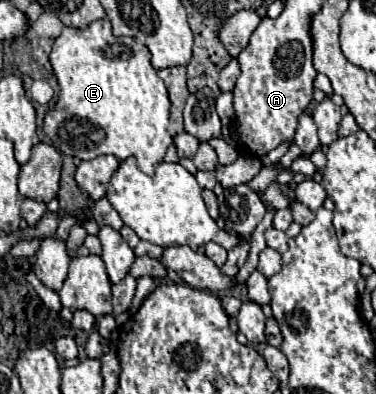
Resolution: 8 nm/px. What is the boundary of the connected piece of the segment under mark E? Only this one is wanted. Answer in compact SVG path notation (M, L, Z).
M108 19L90 23L88 29L64 27L62 35L54 41L50 53L52 69L60 83L60 97L52 111L44 117L44 133L52 139L52 145L62 153L78 159L96 159L102 155L114 155L118 159L128 159L134 155L138 167L152 175L154 167L164 161L166 149L172 143L168 133L170 123L170 101L164 81L156 75L150 63L150 51L146 45L136 43L132 37L114 37Z

